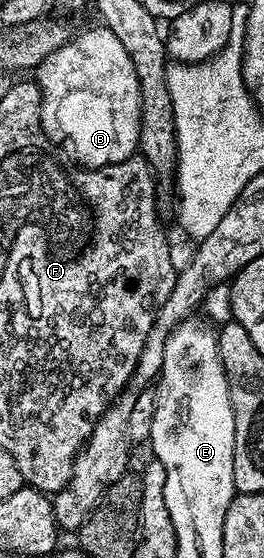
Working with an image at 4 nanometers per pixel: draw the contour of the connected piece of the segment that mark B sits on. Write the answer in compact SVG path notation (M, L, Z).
M104 28L98 30L85 30L81 35L70 37L63 48L51 52L47 60L43 60L35 71L35 81L41 88L41 127L45 129L45 135L51 141L60 144L80 165L86 168L96 168L98 166L110 166L119 164L123 160L134 157L138 153L141 140L141 93L139 92L139 80L135 76L135 64L131 64L131 56L127 56L127 48L119 44L115 32Z

